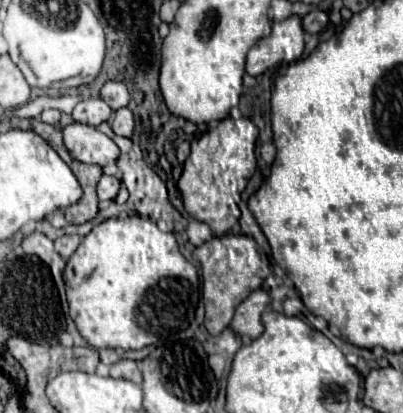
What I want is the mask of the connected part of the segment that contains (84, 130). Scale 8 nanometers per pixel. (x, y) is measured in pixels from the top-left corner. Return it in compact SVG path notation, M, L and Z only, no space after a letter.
M73 122L65 126L61 132L65 148L69 150L71 158L79 162L105 166L107 162L115 162L119 156L119 148L115 146L115 142L93 126Z

